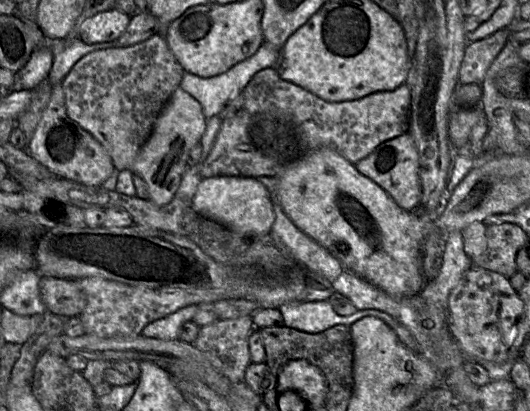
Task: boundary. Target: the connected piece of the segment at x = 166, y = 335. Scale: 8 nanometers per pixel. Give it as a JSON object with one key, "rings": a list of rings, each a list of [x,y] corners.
{"rings":[[[191,304],[178,311],[146,325],[141,336],[164,341],[179,340],[180,329],[187,321],[192,321],[197,305]]]}

